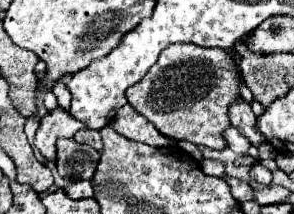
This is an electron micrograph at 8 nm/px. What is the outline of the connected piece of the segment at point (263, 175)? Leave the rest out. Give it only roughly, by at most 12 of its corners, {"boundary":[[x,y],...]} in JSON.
{"boundary":[[262,163],[250,167],[250,179],[262,185],[272,181],[270,173]]}

